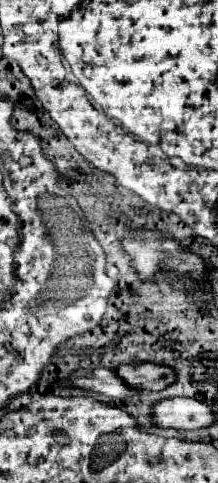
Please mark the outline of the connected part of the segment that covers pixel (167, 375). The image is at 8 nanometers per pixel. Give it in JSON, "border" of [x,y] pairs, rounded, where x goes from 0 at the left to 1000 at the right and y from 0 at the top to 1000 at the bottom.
{"border":[[[638,752],[638,756],[546,756],[528,764],[537,781],[573,789],[573,797],[628,810],[748,810],[766,797],[803,789],[794,764],[711,752]]]}

